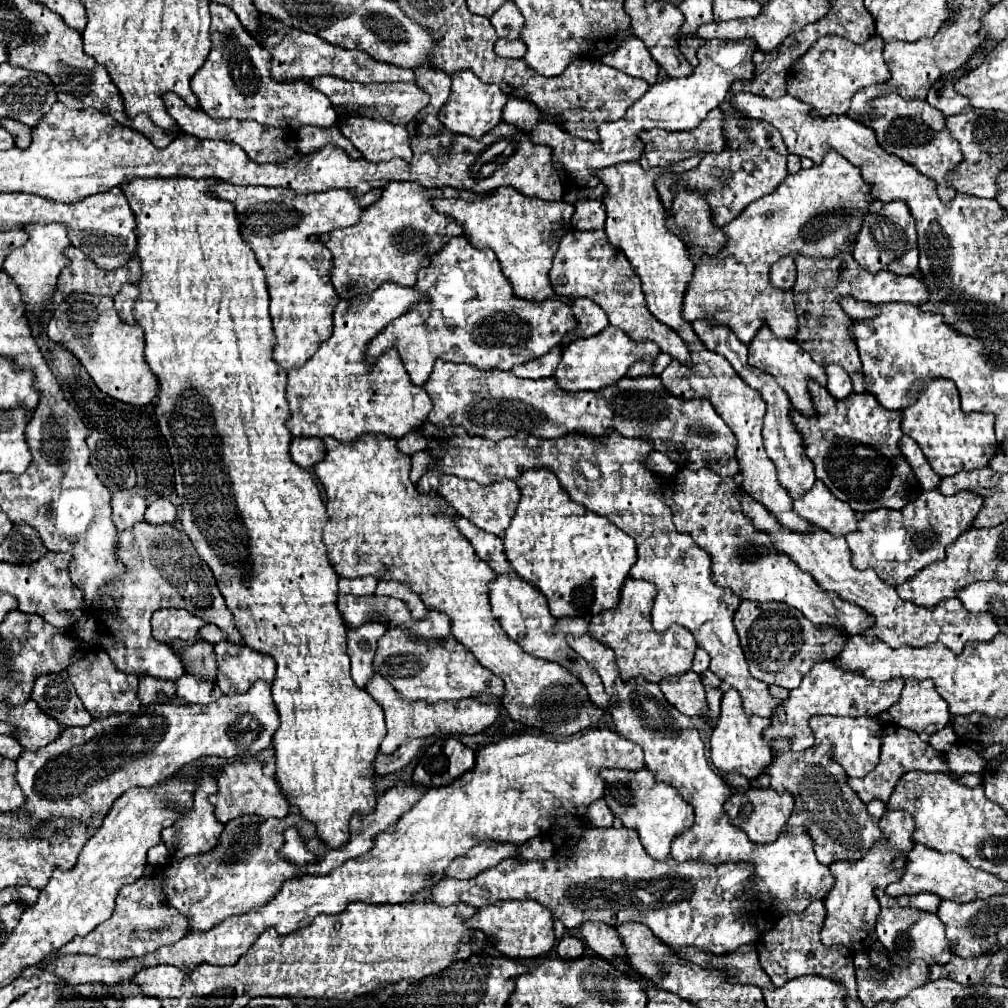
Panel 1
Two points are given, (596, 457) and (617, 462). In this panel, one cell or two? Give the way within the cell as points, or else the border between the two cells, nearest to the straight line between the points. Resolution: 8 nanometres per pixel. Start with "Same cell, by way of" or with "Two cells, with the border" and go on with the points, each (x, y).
Same cell, by way of (606, 458)

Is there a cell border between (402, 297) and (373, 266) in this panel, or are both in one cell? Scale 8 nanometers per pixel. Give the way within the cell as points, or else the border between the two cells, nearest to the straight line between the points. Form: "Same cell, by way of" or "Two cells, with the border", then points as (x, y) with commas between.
Two cells, with the border (341, 299), (352, 299), (361, 297), (361, 295), (367, 295), (376, 291), (383, 283), (389, 281), (397, 282), (402, 286), (415, 287)

